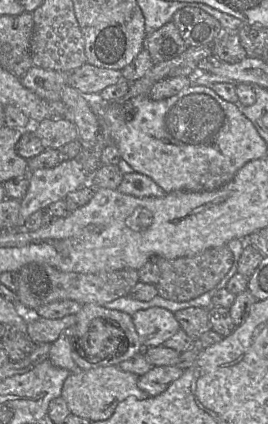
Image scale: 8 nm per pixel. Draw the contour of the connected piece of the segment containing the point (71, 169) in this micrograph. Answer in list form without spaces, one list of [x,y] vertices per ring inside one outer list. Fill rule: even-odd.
[[[70,159],[53,168],[37,169],[28,174],[29,187],[21,200],[20,224],[36,211],[63,200],[70,192],[88,185],[89,177],[80,162]]]

